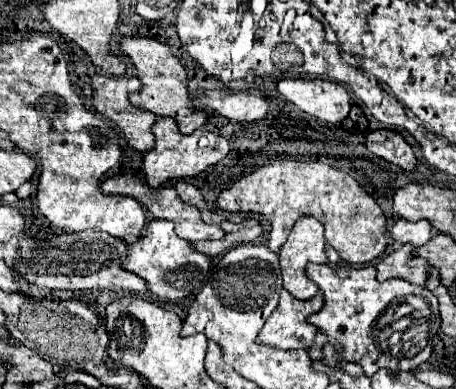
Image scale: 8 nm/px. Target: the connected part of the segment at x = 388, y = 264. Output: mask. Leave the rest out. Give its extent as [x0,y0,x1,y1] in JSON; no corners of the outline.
[376,244,428,286]

